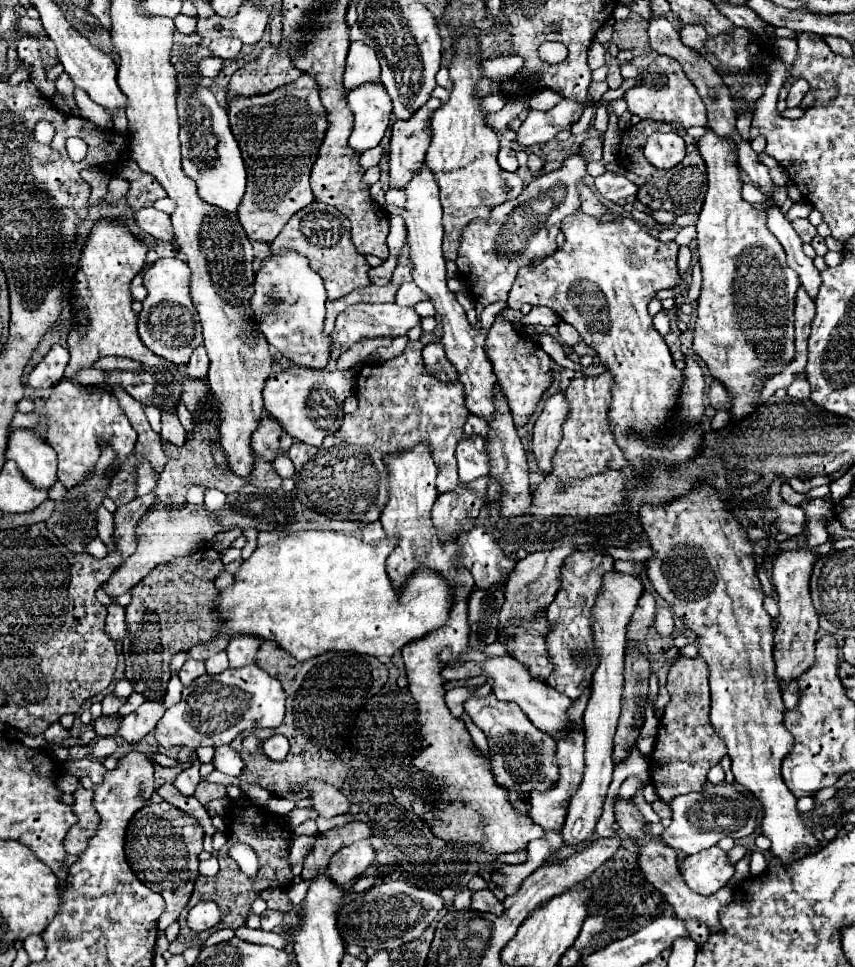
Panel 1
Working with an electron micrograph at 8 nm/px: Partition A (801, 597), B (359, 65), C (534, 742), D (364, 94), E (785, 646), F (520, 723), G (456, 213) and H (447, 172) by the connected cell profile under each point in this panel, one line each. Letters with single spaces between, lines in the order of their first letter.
A E
B
C F
D
G H

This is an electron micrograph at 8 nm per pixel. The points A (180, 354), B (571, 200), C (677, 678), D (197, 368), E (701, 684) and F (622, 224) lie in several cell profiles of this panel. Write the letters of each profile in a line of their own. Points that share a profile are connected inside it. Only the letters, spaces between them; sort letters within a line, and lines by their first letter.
A
B
C E
D
F

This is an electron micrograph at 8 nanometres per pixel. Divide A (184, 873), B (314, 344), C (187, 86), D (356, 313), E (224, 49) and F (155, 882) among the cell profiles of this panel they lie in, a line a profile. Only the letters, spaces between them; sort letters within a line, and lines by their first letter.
A F
B
C
D
E

